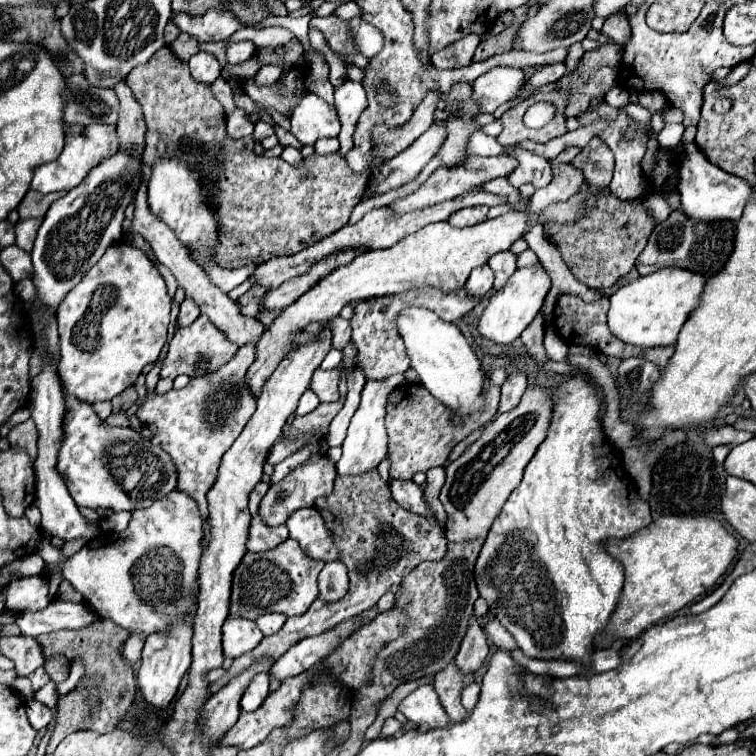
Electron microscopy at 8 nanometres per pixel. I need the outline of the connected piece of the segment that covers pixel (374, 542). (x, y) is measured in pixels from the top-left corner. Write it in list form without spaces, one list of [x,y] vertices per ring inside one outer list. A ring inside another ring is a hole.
[[[377,469],[363,473],[359,477],[339,475],[335,479],[333,493],[327,495],[323,501],[315,501],[315,509],[323,515],[325,525],[335,535],[341,561],[349,569],[351,585],[347,595],[337,603],[325,603],[317,599],[305,615],[289,617],[283,629],[271,637],[265,637],[259,643],[259,647],[253,649],[253,653],[245,653],[243,657],[233,659],[233,665],[227,669],[227,673],[219,681],[209,685],[209,695],[217,693],[233,677],[237,677],[241,671],[245,671],[259,659],[275,661],[291,645],[311,635],[321,635],[323,631],[333,629],[341,621],[351,619],[363,613],[365,609],[371,609],[379,601],[379,597],[387,593],[391,585],[399,585],[411,569],[415,569],[423,561],[439,561],[447,549],[447,539],[439,527],[439,521],[435,517],[419,517],[417,513],[407,513],[407,509],[401,509],[397,501],[391,497],[389,483],[381,481]],[[357,563],[367,565],[367,575],[361,575],[357,571],[355,567]]]

